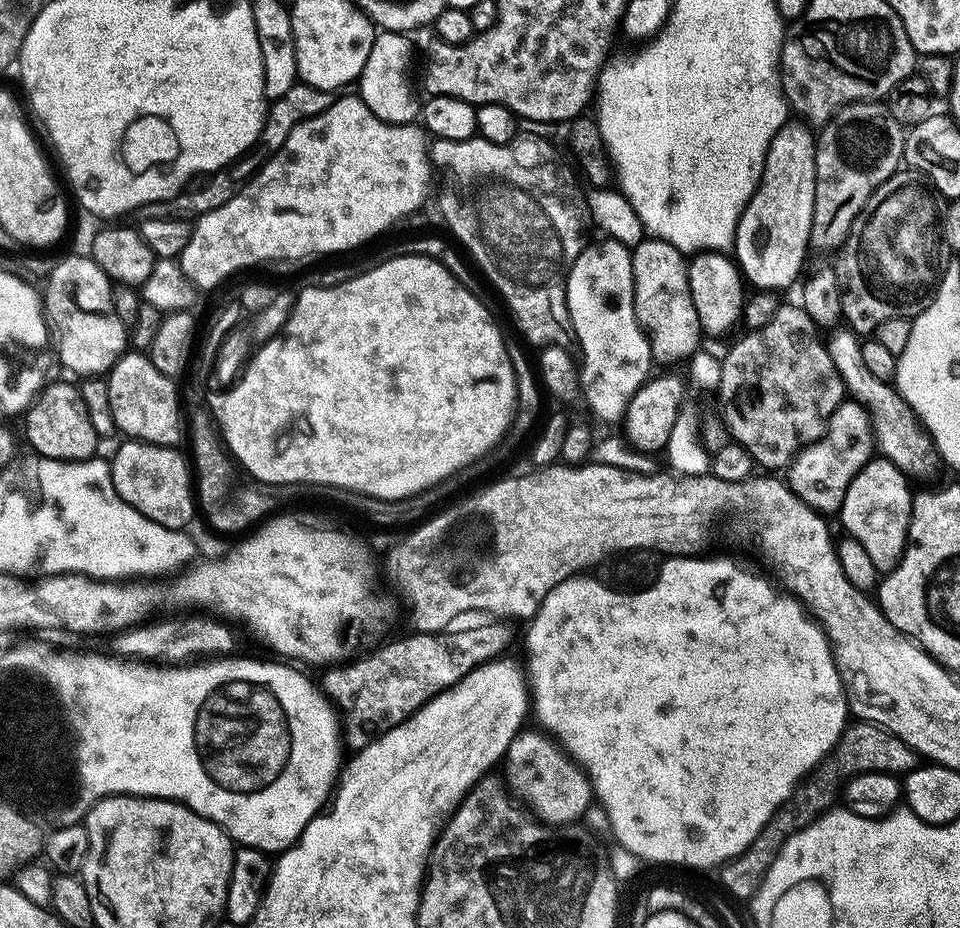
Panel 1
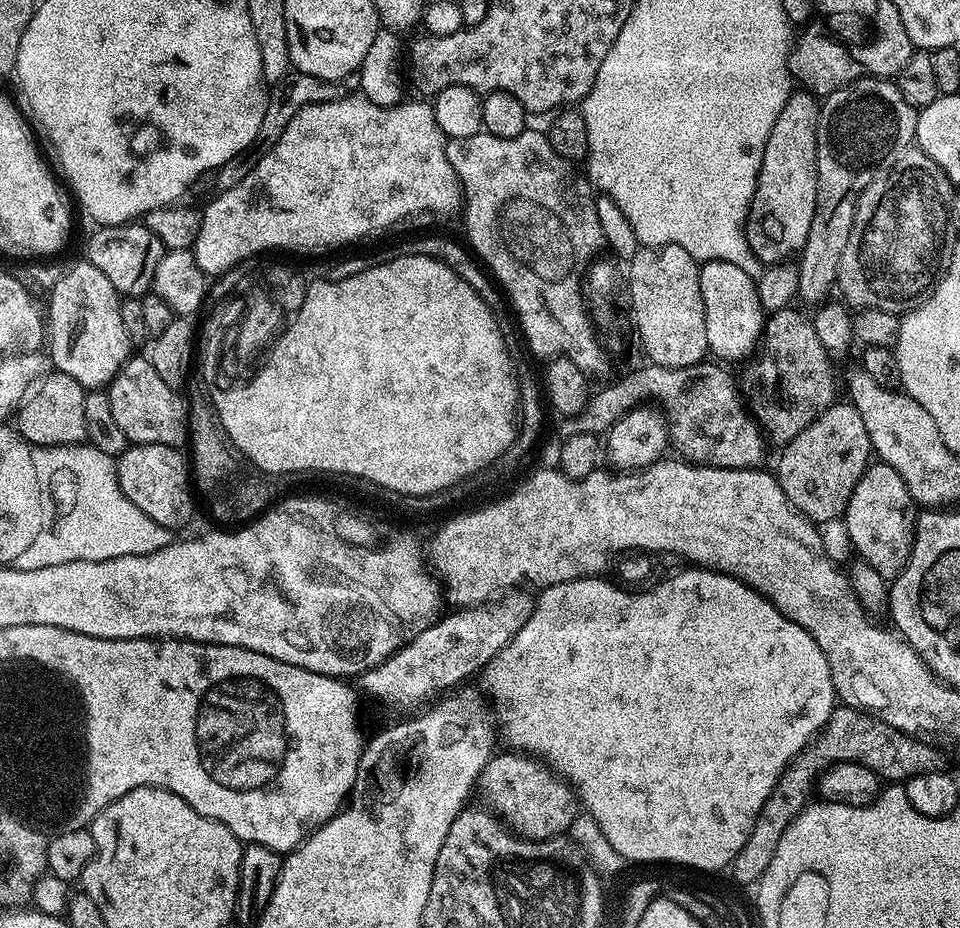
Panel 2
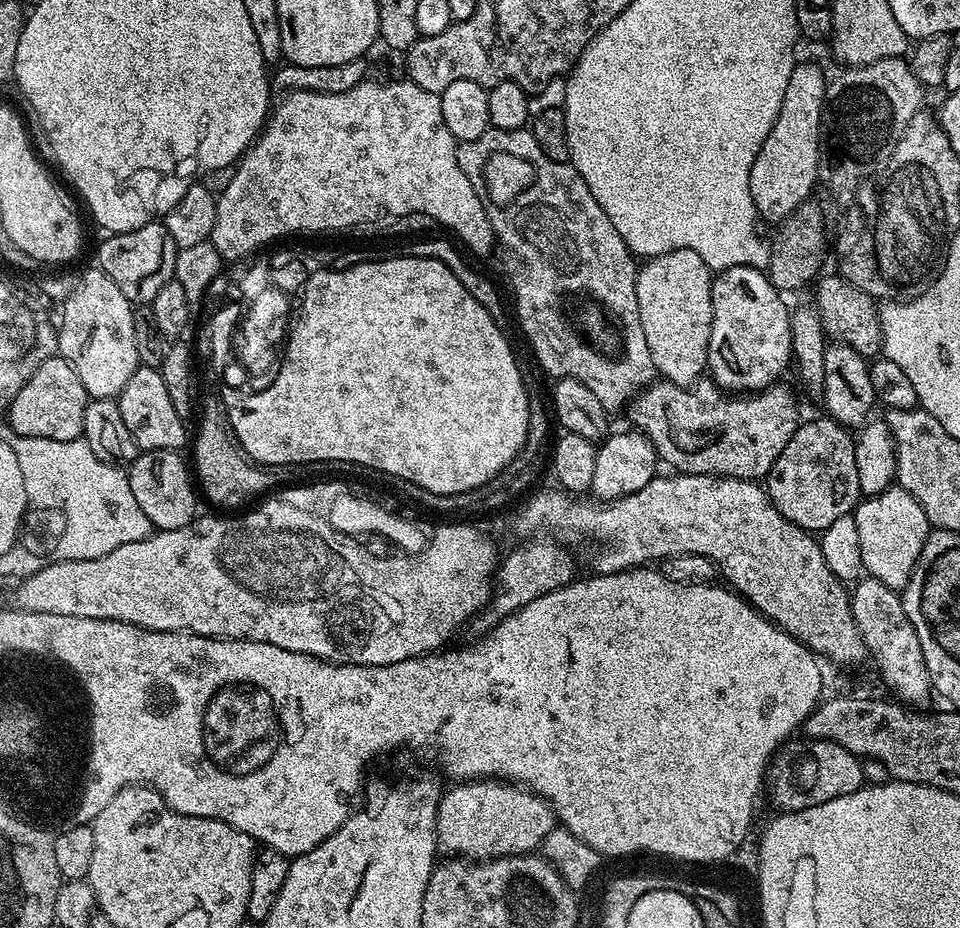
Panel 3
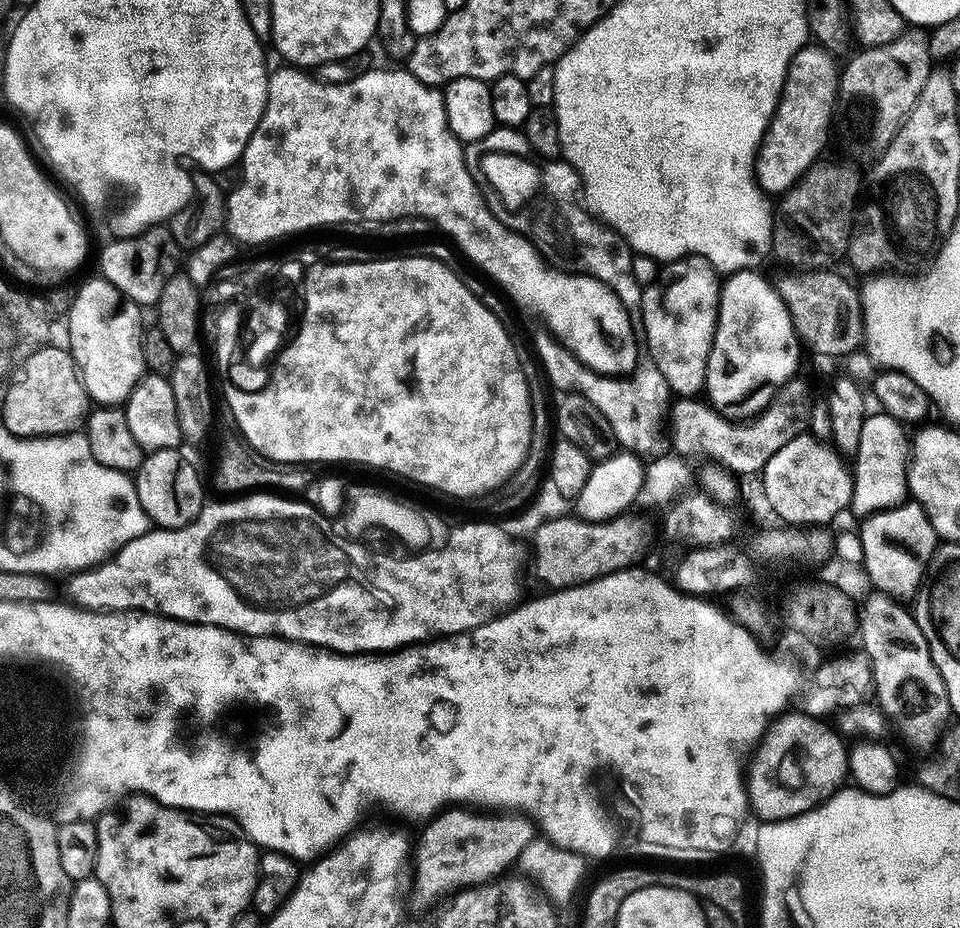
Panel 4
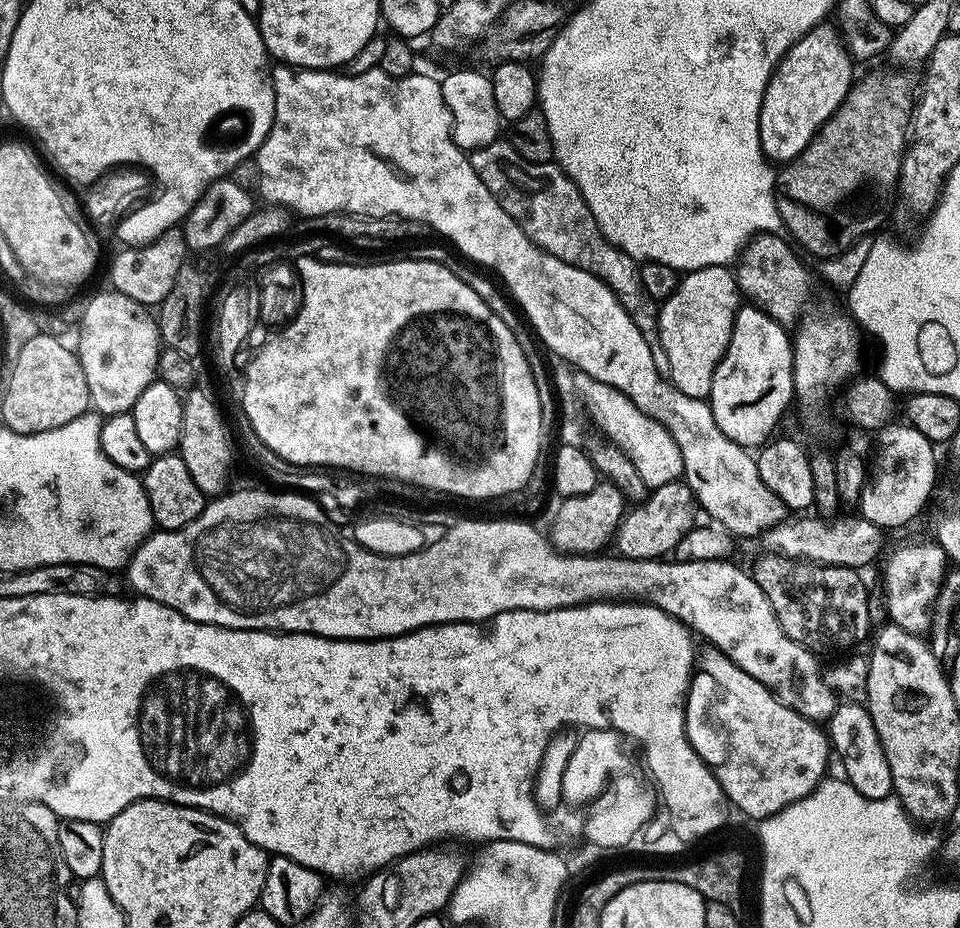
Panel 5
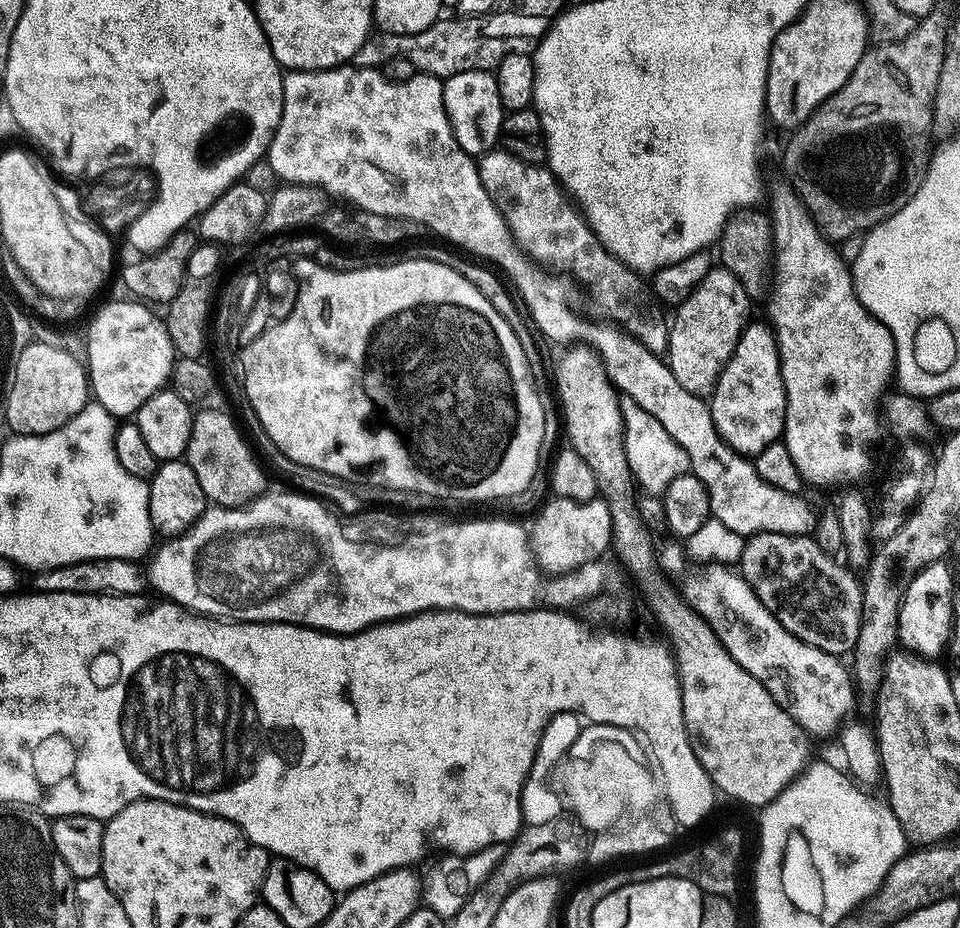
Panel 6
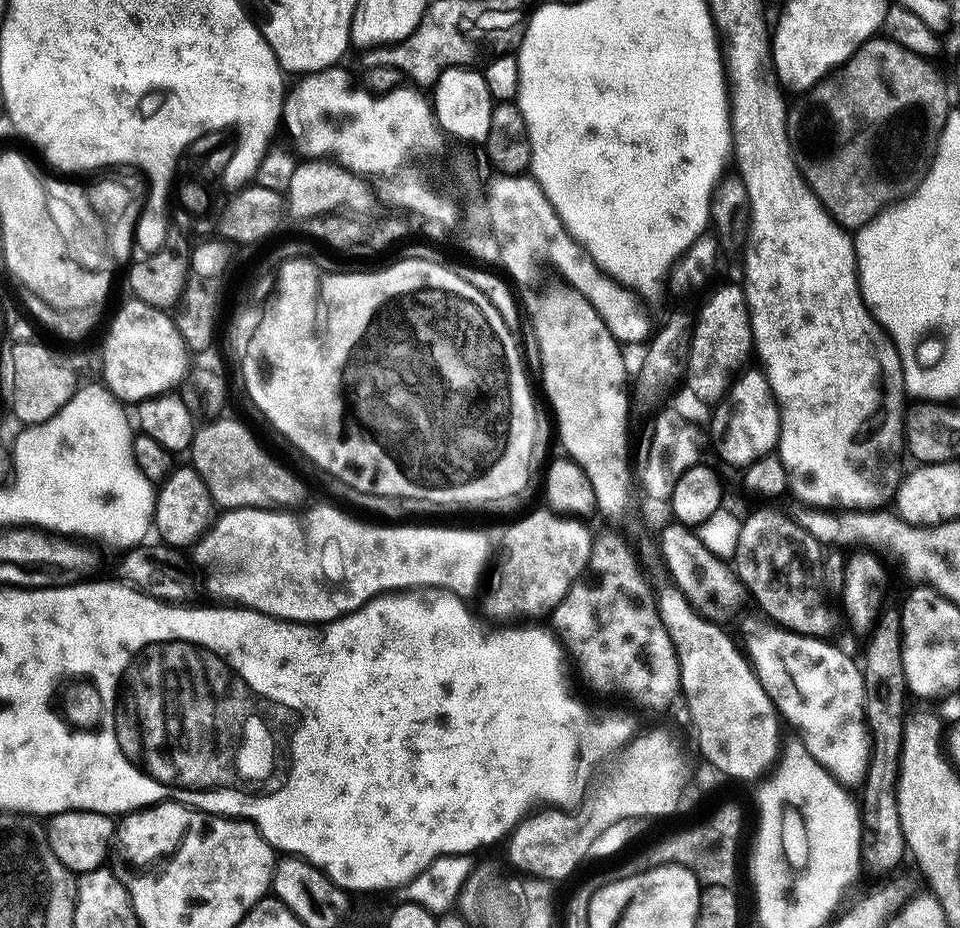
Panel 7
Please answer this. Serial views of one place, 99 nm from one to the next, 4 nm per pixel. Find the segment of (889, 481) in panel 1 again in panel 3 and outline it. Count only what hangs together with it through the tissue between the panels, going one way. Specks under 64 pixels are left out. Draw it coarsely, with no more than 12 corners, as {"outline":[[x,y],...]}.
{"outline":[[904,488],[854,509],[863,571],[902,590],[930,525]]}

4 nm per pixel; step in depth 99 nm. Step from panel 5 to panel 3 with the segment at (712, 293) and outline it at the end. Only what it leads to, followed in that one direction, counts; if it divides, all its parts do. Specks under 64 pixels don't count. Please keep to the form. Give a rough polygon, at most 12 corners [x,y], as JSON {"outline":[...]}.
{"outline":[[694,250],[645,259],[638,314],[657,373],[705,375],[713,269]]}

